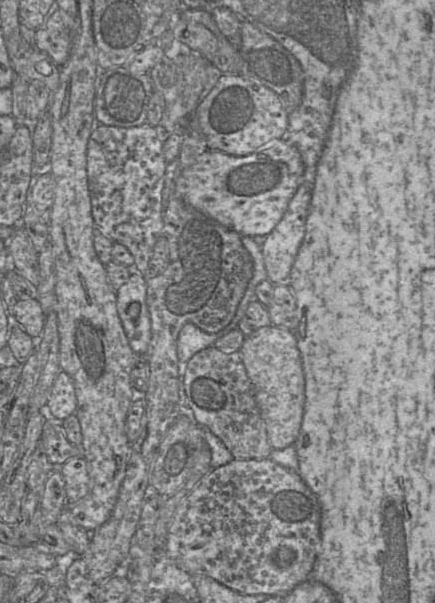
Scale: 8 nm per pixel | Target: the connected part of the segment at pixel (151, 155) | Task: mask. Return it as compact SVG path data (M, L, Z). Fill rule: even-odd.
M148 123L123 128L97 124L87 145L87 176L91 198L91 211L95 225L113 242L124 245L134 257L133 270L145 274L153 248L162 235L163 205L167 161L163 152L164 134Z

